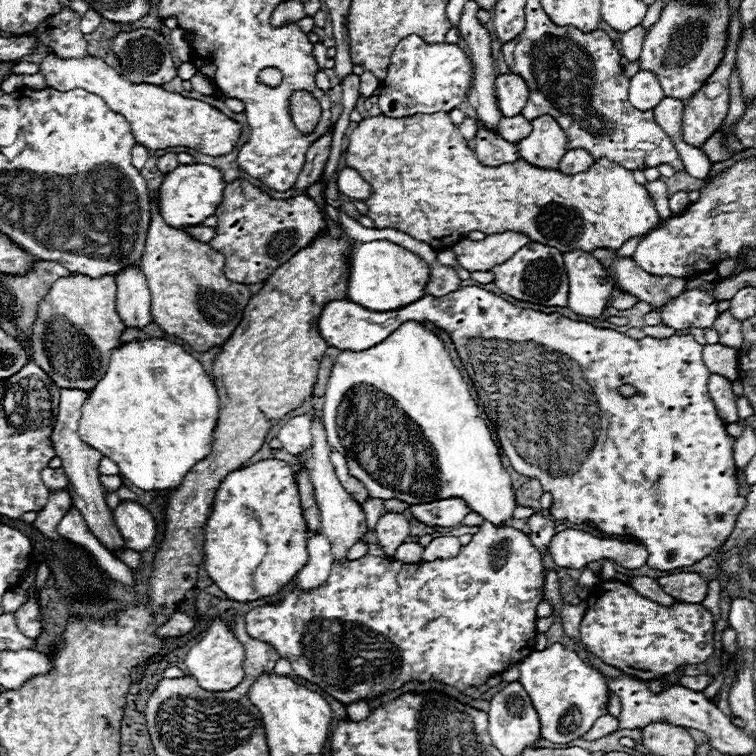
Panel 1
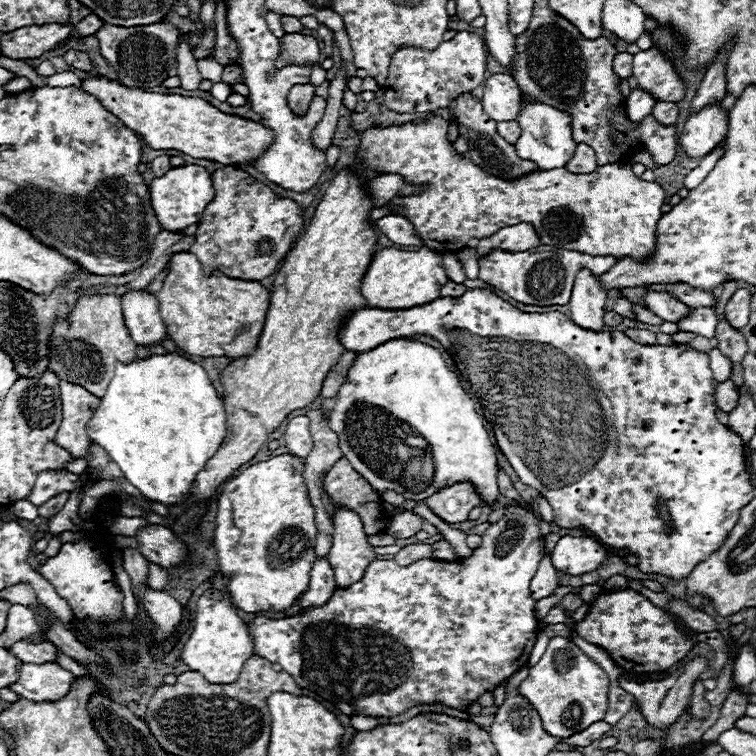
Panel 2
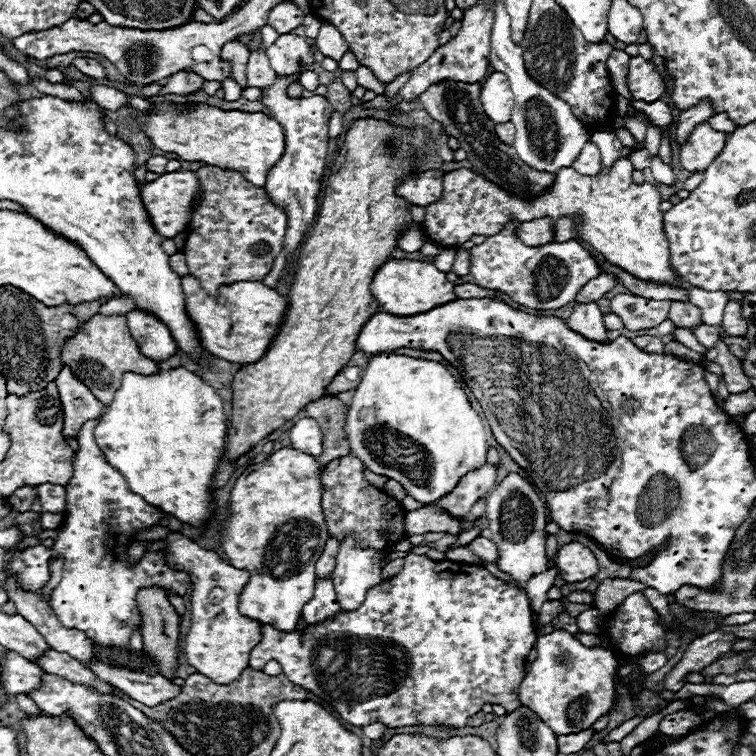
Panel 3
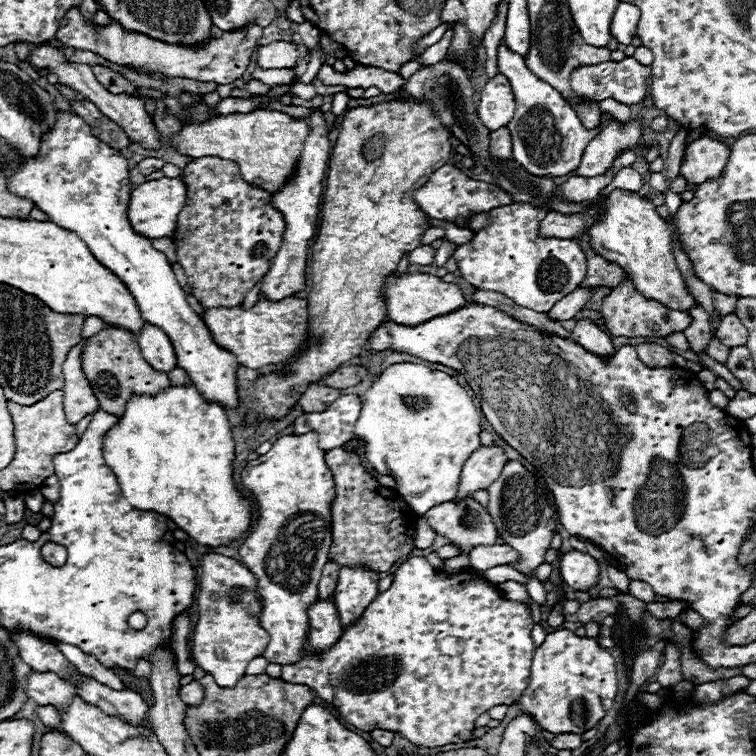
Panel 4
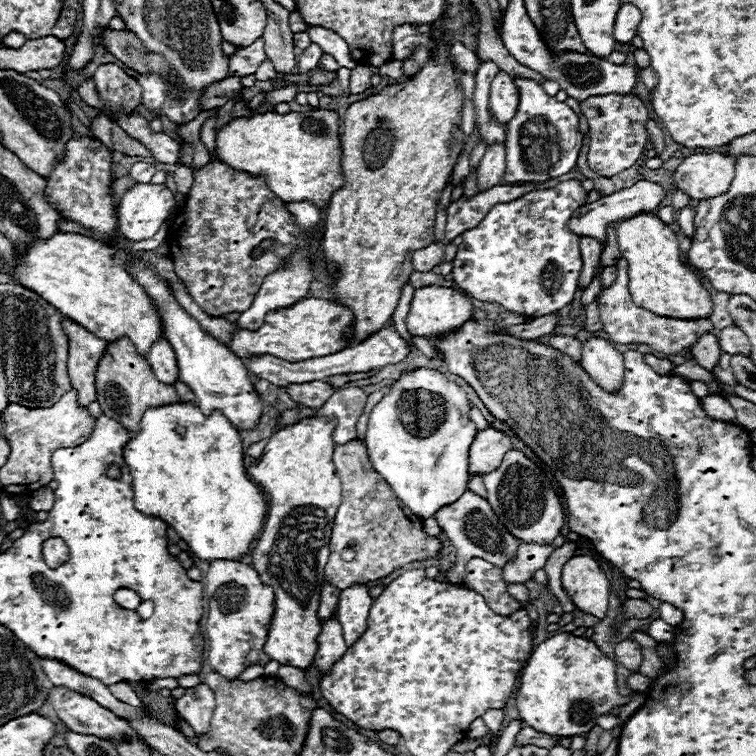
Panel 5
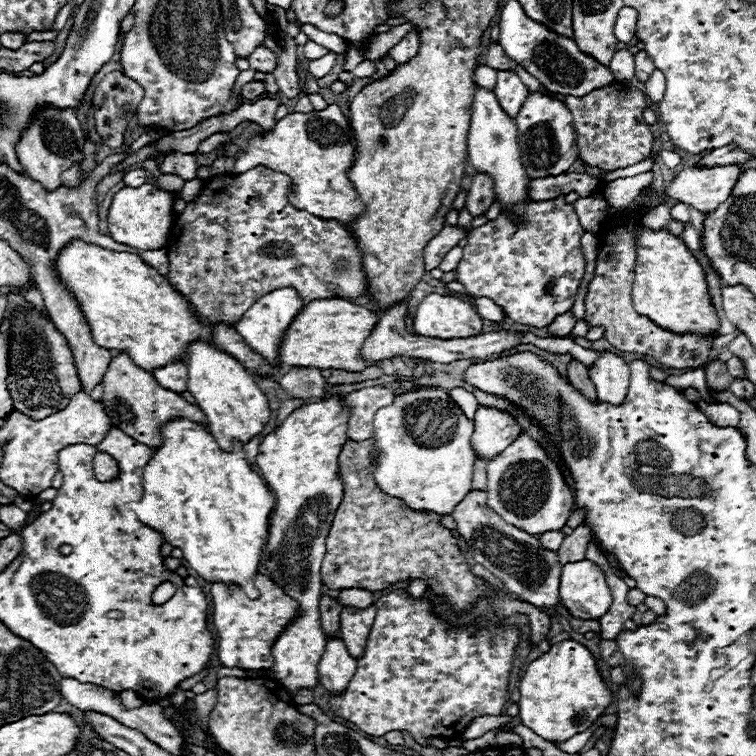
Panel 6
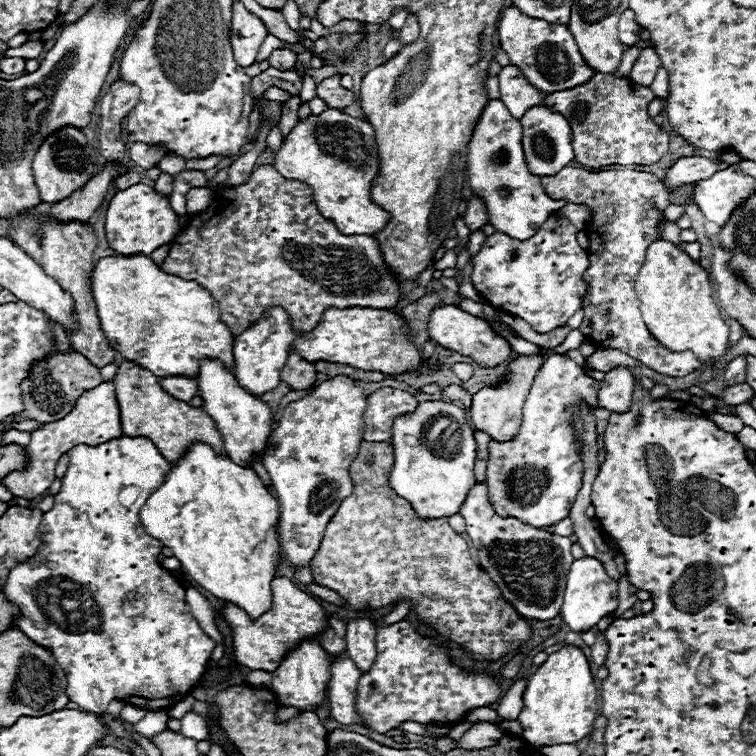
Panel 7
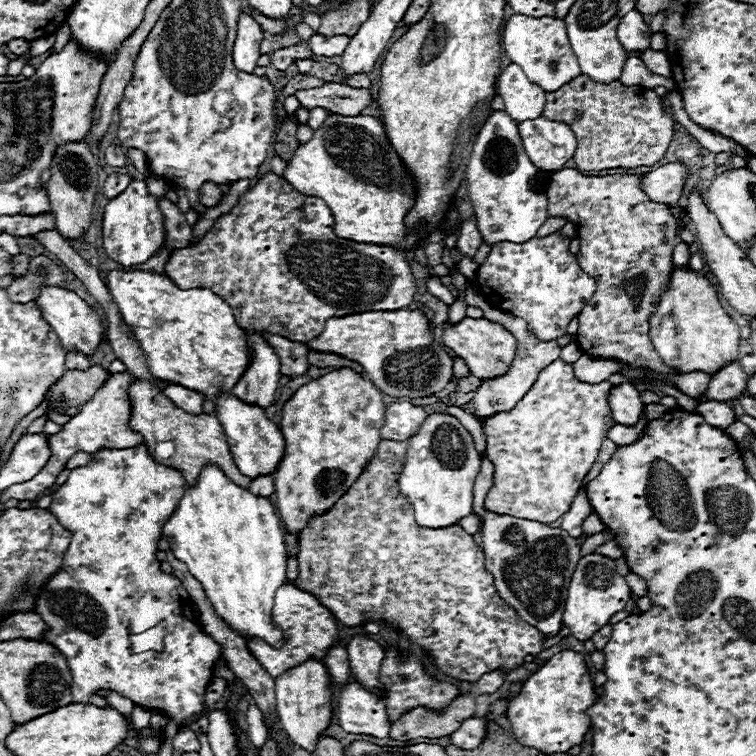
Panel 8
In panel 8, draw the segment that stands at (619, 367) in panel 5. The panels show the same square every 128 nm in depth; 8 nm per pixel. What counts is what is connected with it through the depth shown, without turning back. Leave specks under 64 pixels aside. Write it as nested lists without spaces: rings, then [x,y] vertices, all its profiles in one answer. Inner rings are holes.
[[[618,384],[610,392],[610,412],[616,424],[634,426],[644,410],[644,404],[640,400],[640,392],[632,384]]]

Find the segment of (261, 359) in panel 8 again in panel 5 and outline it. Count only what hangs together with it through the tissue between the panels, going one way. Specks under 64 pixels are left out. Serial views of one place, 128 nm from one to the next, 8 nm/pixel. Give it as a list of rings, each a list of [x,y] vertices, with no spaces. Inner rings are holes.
[[[302,254],[290,256],[290,268],[266,276],[252,306],[240,314],[236,324],[246,330],[258,330],[270,310],[290,308],[308,294],[312,282],[310,260]]]

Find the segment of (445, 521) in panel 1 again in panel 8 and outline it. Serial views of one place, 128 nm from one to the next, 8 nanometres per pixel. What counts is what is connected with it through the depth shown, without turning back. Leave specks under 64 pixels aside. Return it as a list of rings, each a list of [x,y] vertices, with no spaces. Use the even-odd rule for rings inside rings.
[[[470,281],[467,282],[466,300],[468,300],[468,304],[474,304],[474,306],[482,308],[486,318],[496,320],[498,324],[504,324],[504,328],[508,328],[508,332],[512,332],[512,334],[516,336],[516,342],[518,342],[516,360],[512,362],[512,366],[508,368],[508,372],[506,372],[504,376],[494,378],[494,380],[486,380],[486,382],[476,390],[476,394],[474,394],[474,398],[472,398],[472,406],[474,406],[476,414],[488,418],[488,416],[492,416],[492,414],[496,414],[496,412],[506,412],[508,408],[514,408],[516,400],[520,400],[520,398],[528,392],[528,388],[532,388],[532,384],[536,382],[538,374],[540,374],[548,364],[552,364],[554,360],[560,358],[560,346],[558,346],[554,340],[546,342],[546,340],[536,338],[536,334],[530,332],[528,324],[526,324],[524,320],[512,316],[512,314],[506,314],[506,312],[500,312],[500,310],[494,310],[494,312],[490,314],[490,302],[488,302],[486,298],[482,298],[482,296],[476,296],[476,294],[472,292]]]

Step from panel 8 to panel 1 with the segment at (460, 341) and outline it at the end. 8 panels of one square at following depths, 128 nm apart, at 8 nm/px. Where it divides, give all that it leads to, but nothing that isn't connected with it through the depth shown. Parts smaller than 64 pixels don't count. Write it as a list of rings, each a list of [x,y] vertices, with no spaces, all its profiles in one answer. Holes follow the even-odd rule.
[[[388,240],[356,244],[352,250],[352,272],[348,284],[348,298],[368,310],[386,312],[404,308],[422,296],[426,296],[426,284],[430,282],[430,266],[406,248]]]

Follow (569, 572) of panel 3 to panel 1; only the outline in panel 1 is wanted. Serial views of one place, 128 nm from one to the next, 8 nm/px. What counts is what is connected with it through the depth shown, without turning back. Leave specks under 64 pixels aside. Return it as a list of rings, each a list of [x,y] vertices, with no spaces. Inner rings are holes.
[[[566,528],[566,530],[558,532],[558,534],[554,534],[554,538],[550,540],[550,548],[548,550],[550,550],[550,556],[556,562],[556,566],[560,566],[560,568],[574,568],[574,570],[586,568],[590,562],[596,562],[596,560],[612,560],[612,562],[620,564],[622,568],[636,570],[636,568],[644,566],[646,560],[648,560],[646,548],[636,544],[636,542],[620,542],[620,540],[598,538],[598,536],[592,536],[588,532],[572,530],[572,528]]]

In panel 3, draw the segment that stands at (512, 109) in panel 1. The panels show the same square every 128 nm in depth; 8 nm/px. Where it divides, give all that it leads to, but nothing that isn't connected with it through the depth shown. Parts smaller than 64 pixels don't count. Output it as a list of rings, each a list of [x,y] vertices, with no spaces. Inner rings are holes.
[[[494,72],[486,78],[482,92],[480,92],[480,102],[486,112],[486,116],[494,124],[506,124],[510,122],[512,108],[514,108],[514,96],[510,90],[508,76],[502,72]]]

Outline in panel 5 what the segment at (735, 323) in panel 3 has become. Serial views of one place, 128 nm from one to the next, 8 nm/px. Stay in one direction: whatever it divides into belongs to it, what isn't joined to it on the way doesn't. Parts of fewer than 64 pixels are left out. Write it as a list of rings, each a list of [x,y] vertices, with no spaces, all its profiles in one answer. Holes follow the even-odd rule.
[[[730,326],[718,332],[718,340],[720,340],[720,348],[728,354],[744,354],[750,356],[750,340],[748,336],[738,328],[738,326]]]

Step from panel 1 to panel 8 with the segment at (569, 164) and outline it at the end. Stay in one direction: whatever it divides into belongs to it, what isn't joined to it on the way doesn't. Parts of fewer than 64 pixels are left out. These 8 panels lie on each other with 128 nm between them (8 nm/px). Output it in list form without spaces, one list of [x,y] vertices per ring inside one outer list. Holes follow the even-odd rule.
[[[578,76],[556,92],[548,92],[542,116],[572,128],[578,140],[574,162],[580,172],[654,166],[666,154],[674,132],[674,120],[654,90],[622,86],[618,80],[612,84],[596,84],[588,76]]]

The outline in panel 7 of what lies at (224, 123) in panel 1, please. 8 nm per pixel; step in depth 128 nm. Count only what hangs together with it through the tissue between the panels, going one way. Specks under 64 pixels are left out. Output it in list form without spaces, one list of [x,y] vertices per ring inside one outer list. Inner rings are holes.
[[[326,110],[320,116],[308,116],[308,120],[298,122],[296,128],[282,142],[280,152],[274,156],[274,168],[288,180],[300,180],[314,190],[314,202],[324,218],[334,220],[336,228],[346,236],[374,236],[386,228],[390,214],[372,202],[370,190],[372,182],[380,174],[380,154],[376,144],[376,134],[370,122],[352,118],[340,110]]]

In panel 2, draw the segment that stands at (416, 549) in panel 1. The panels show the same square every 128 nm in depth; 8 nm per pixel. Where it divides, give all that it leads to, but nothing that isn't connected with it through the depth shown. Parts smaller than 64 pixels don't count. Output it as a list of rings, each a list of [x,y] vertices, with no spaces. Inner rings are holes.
[[[410,544],[410,546],[404,546],[398,554],[394,554],[394,562],[400,566],[408,566],[412,564],[412,560],[420,560],[420,558],[432,558],[430,544]]]

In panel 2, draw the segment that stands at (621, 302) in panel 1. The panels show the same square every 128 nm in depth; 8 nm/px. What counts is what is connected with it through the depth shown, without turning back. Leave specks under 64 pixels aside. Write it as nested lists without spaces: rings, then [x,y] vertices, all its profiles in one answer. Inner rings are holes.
[[[618,298],[616,304],[614,304],[614,312],[624,316],[624,318],[630,318],[630,320],[636,320],[636,314],[632,310],[632,302],[628,298]]]

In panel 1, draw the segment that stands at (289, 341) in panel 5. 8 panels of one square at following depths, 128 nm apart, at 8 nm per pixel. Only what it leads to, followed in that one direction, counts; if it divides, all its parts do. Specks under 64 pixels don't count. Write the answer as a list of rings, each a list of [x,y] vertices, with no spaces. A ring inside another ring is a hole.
[[[152,202],[152,222],[146,238],[146,248],[144,256],[140,258],[140,268],[142,274],[146,276],[148,288],[150,288],[150,306],[152,306],[152,318],[154,322],[170,336],[180,338],[186,342],[194,352],[208,352],[210,348],[224,346],[226,340],[232,336],[236,326],[242,320],[244,308],[248,300],[254,296],[246,284],[232,282],[224,276],[224,256],[214,252],[208,244],[194,242],[188,238],[186,230],[182,228],[172,228],[164,222],[164,218],[158,212],[158,204]]]

